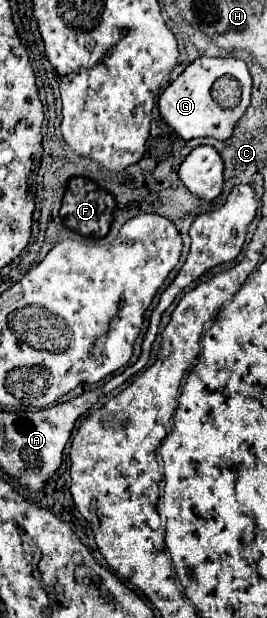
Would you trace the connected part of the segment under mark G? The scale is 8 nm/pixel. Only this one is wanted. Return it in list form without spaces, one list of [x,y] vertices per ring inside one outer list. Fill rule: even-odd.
[[[199,57],[195,59],[159,97],[159,111],[165,117],[167,125],[171,125],[183,139],[195,139],[195,137],[213,137],[219,141],[225,141],[233,135],[233,127],[237,121],[245,115],[245,111],[251,105],[251,75],[241,59],[217,59],[217,57]],[[233,75],[243,85],[241,103],[235,109],[221,109],[209,95],[211,85],[223,77]]]

